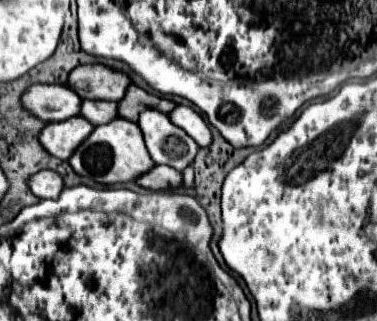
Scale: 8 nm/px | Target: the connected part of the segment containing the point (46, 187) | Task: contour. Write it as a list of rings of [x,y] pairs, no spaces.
[[[41,170],[39,174],[31,174],[27,178],[27,186],[37,198],[53,198],[55,200],[59,196],[59,192],[63,190],[63,180],[53,170]]]

